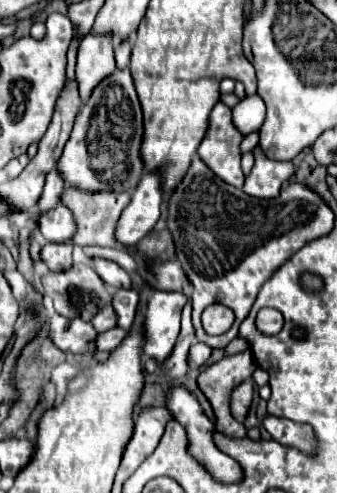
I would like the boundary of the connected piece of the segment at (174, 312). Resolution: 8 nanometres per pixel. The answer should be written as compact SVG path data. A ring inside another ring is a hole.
M154 290L148 308L146 308L146 344L144 354L154 356L158 362L170 356L176 336L180 332L180 312L188 302L186 294L182 292L164 292Z

